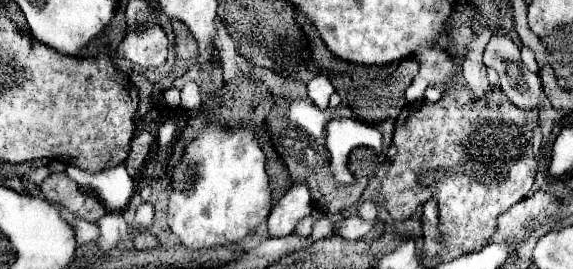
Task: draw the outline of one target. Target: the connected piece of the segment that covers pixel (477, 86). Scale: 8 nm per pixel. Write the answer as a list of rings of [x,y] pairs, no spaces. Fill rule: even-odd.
[[[482,26],[482,30],[477,30],[474,40],[469,44],[470,48],[466,48],[466,56],[462,62],[462,76],[478,98],[492,90],[486,78],[486,66],[482,62],[484,48],[491,37],[492,30],[488,26]]]

